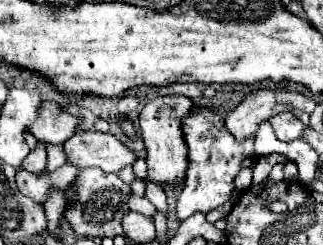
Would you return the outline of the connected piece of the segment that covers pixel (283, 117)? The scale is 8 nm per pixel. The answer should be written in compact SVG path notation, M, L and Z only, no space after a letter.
M280 113L270 119L270 125L280 141L294 141L300 137L304 125L292 113Z

